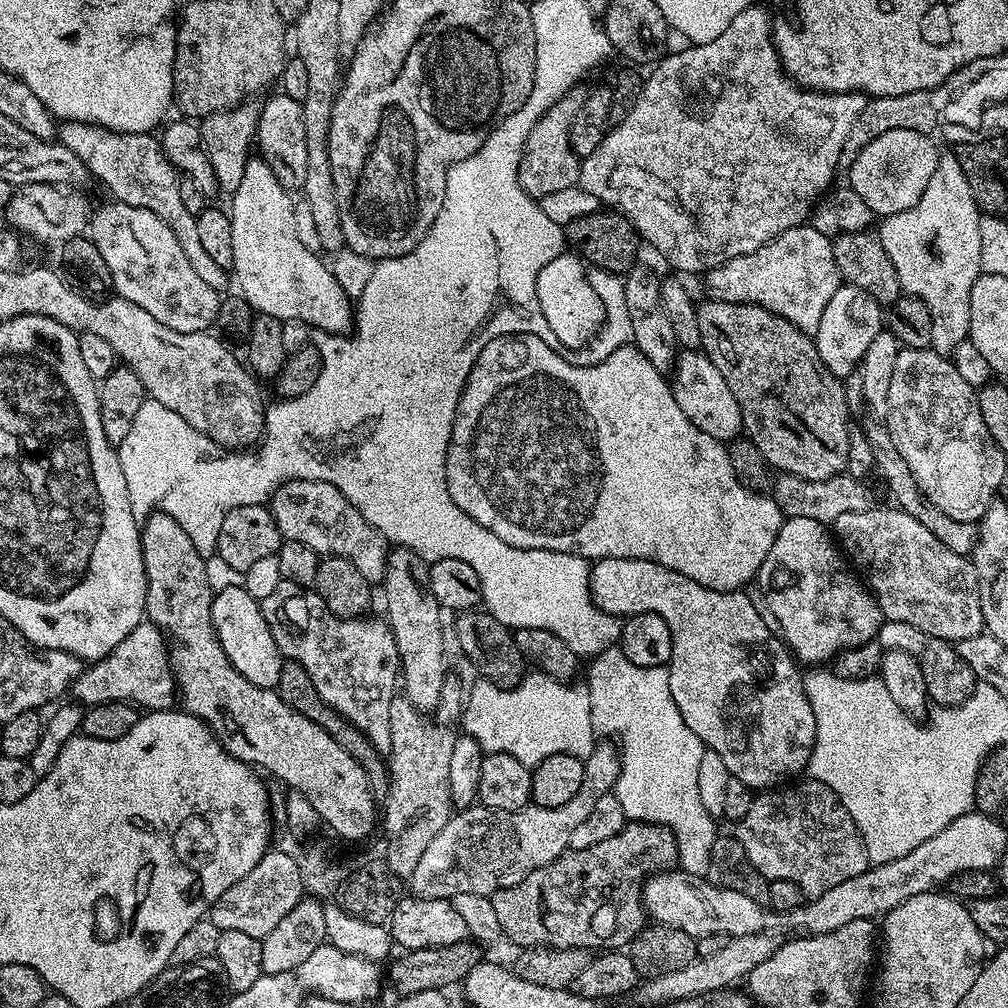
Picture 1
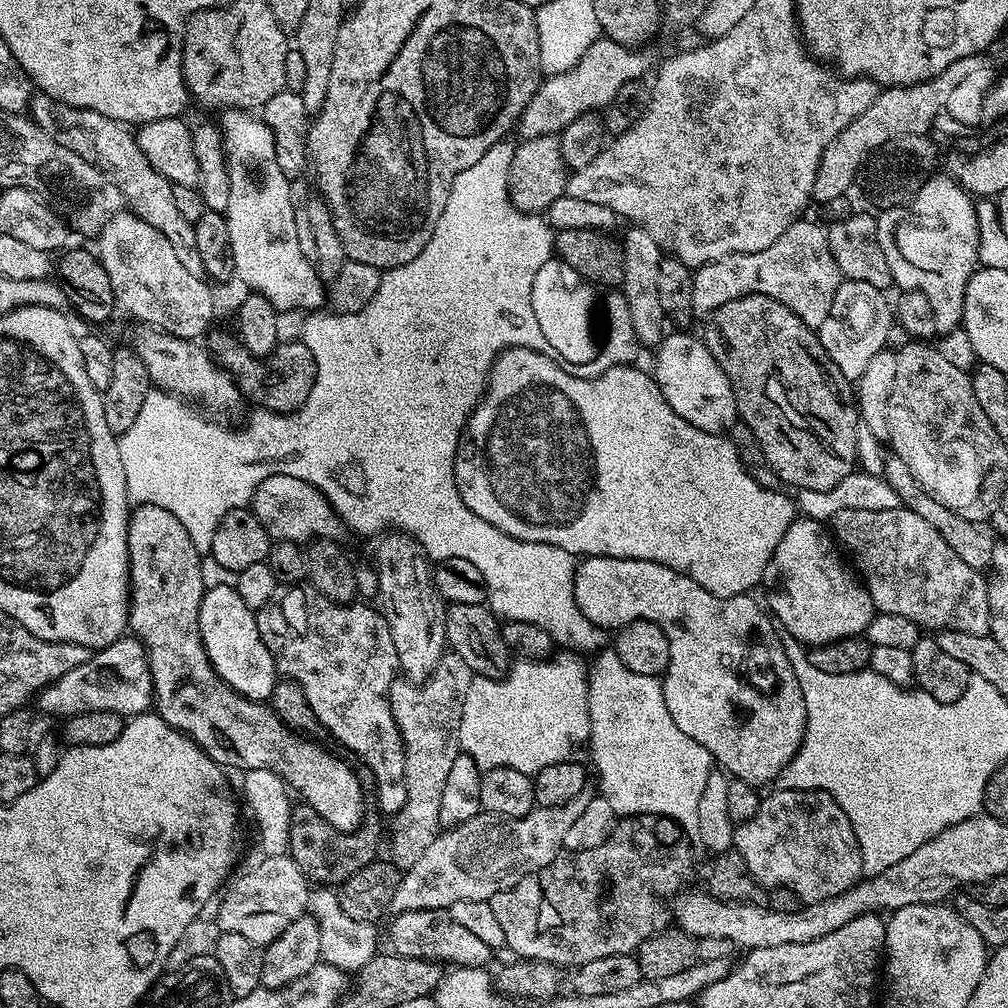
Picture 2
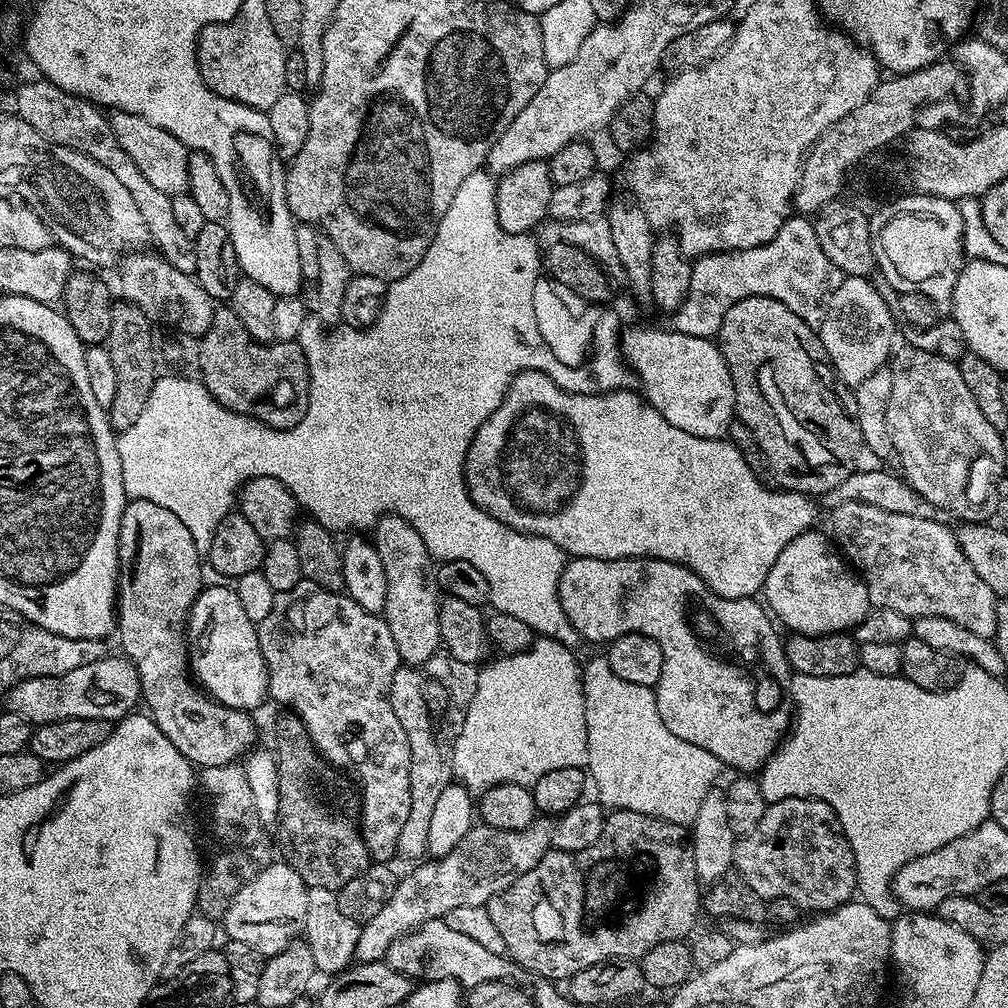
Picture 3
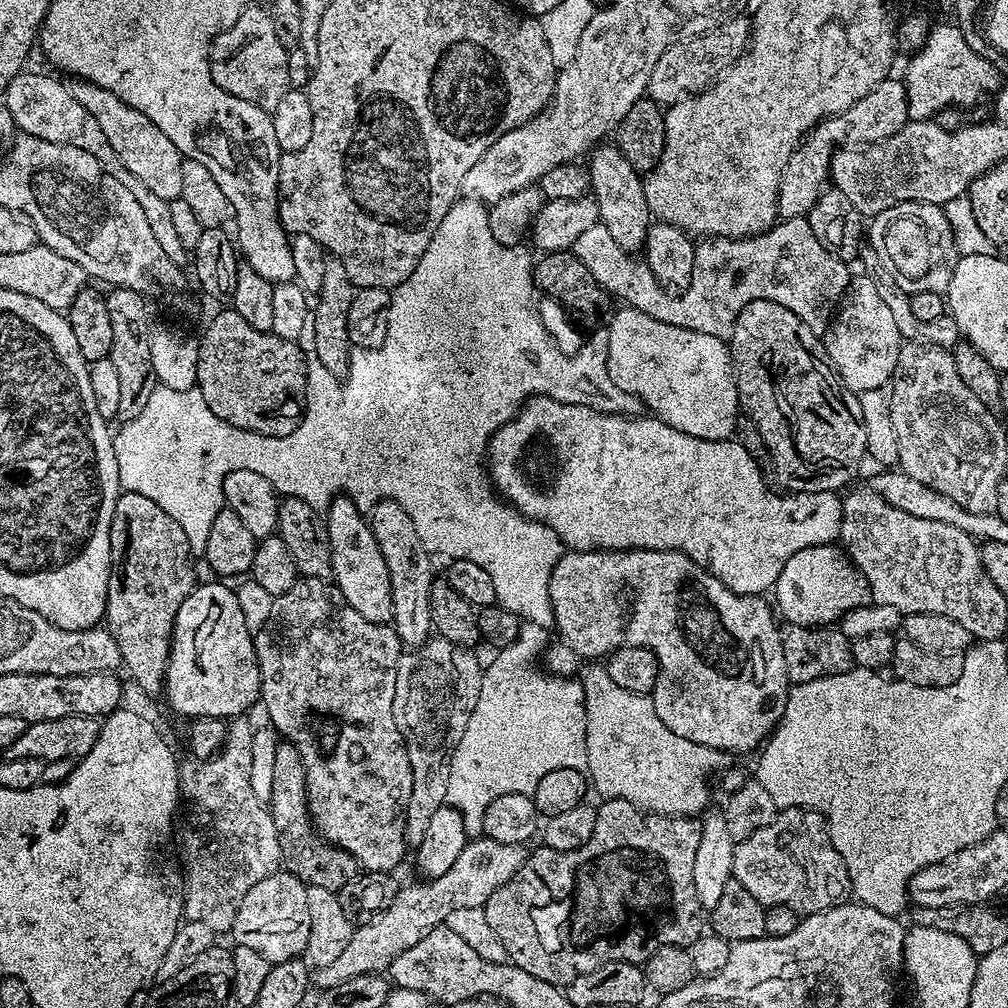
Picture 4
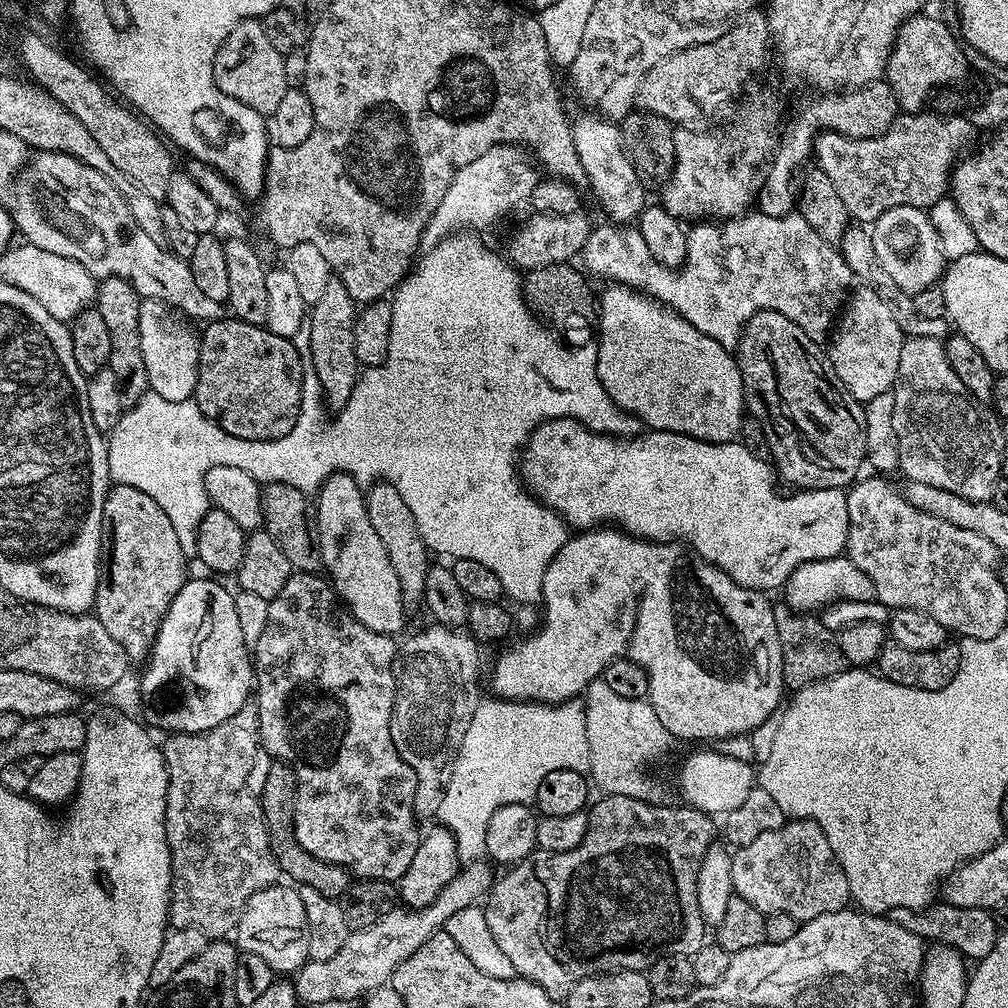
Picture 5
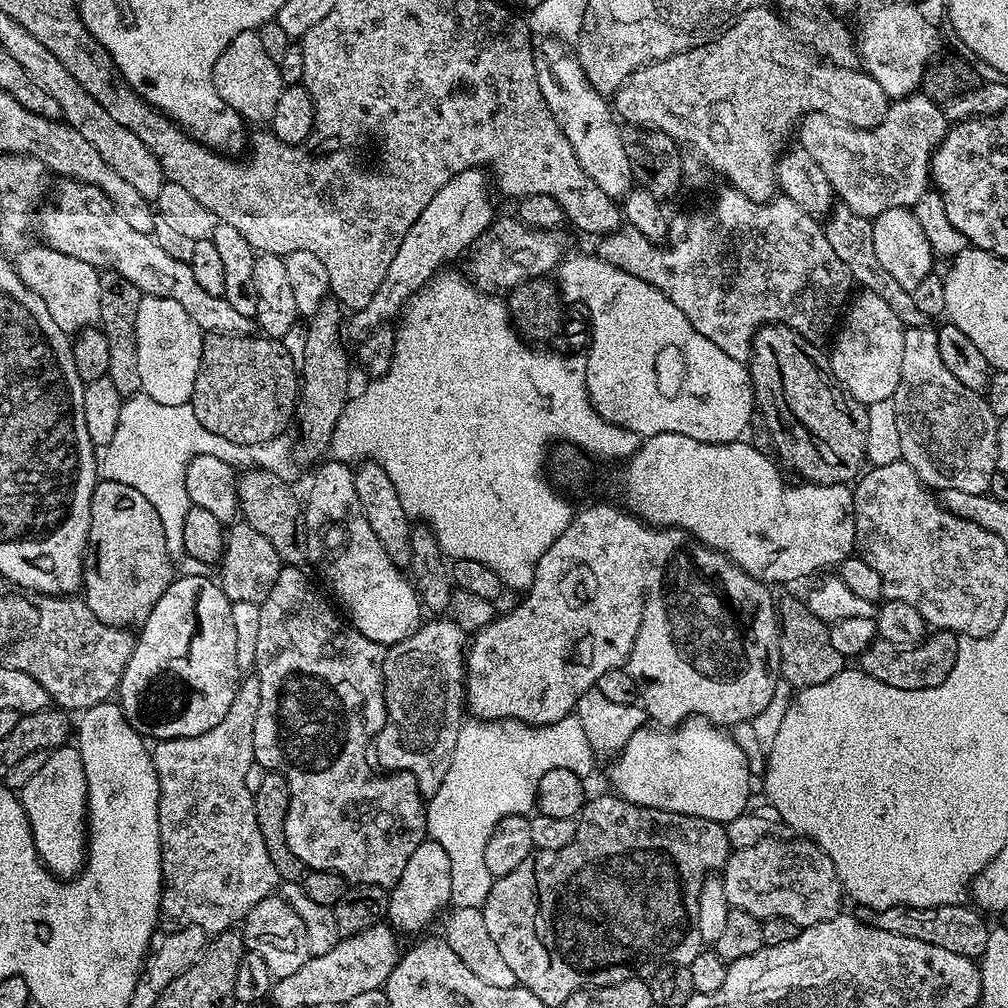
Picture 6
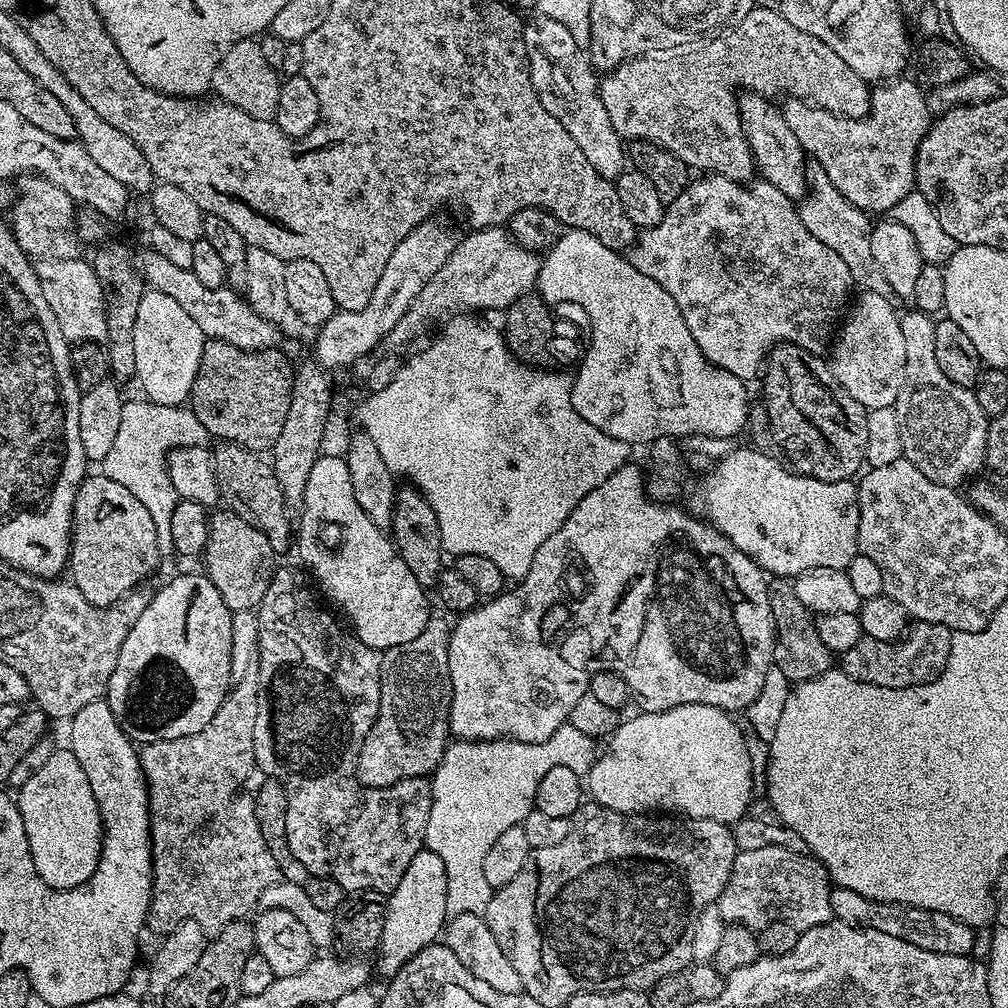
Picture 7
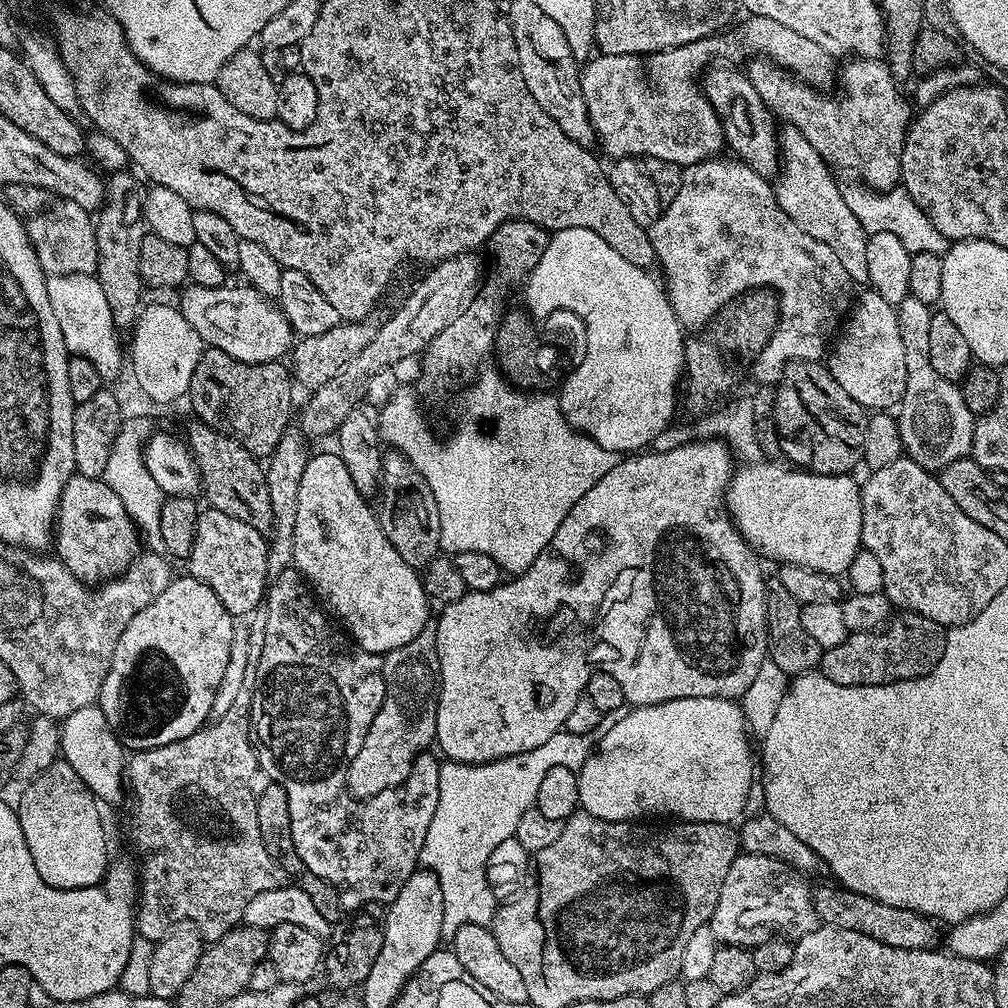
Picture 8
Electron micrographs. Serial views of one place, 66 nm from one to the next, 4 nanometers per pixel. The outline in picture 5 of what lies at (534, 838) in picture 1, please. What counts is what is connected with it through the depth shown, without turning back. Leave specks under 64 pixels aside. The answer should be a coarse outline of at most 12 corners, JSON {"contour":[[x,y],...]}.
{"contour":[[468,862],[425,908],[393,906],[295,973],[301,1005],[353,1000],[494,883]]}

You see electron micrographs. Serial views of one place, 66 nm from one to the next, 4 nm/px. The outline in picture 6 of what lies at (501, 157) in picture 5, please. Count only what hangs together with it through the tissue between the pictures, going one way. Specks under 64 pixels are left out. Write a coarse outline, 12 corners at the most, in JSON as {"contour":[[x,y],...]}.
{"contour":[[452,176],[406,232],[352,328],[402,309],[492,227],[488,180]]}

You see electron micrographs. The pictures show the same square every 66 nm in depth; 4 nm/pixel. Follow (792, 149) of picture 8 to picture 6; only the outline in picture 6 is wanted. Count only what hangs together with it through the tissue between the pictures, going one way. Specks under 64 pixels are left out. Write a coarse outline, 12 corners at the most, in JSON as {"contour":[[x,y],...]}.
{"contour":[[833,207],[822,224],[861,289],[909,328],[929,327],[874,254],[872,220]]}

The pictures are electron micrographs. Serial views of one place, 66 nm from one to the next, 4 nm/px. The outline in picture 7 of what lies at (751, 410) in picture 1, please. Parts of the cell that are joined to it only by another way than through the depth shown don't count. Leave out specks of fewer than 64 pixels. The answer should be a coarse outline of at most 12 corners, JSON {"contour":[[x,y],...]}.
{"contour":[[781,342],[762,369],[776,443],[816,480],[865,467],[868,412],[823,355]]}

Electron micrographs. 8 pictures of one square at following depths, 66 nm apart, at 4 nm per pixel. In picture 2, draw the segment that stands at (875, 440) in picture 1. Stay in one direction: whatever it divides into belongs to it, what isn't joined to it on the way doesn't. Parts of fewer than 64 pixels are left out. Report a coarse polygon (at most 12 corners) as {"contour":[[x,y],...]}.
{"contour":[[895,454],[882,475],[966,566],[991,565],[991,523],[962,518],[922,490]]}

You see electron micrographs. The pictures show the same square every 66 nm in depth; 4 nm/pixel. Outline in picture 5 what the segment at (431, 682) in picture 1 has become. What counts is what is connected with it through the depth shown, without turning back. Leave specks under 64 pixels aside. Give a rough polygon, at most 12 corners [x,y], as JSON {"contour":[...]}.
{"contour":[[394,486],[365,493],[370,526],[407,605],[424,595],[430,553]]}

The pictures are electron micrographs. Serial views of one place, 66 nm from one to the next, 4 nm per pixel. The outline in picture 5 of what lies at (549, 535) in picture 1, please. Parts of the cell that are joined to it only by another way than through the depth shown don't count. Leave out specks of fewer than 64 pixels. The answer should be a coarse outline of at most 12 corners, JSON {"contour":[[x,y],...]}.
{"contour":[[539,424],[524,487],[572,530],[679,542],[783,589],[848,494],[779,496],[739,442]]}

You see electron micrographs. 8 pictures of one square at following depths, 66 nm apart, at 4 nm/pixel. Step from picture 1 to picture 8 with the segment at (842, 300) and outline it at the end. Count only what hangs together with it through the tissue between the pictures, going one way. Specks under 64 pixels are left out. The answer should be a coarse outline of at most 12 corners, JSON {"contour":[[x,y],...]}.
{"contour":[[874,291],[851,305],[826,367],[865,410],[906,390],[894,305]]}

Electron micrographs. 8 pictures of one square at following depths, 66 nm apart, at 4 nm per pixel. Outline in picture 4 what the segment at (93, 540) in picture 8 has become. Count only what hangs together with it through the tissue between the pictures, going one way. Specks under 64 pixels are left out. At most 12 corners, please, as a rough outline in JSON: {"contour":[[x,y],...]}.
{"contour":[[121,491],[103,623],[159,697],[178,606],[198,583],[158,501]]}

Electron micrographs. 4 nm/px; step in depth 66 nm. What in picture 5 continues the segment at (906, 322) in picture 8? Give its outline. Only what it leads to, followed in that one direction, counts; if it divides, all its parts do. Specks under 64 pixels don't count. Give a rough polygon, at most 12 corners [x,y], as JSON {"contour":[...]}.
{"contour":[[944,340],[898,358],[899,471],[991,501],[1004,432]]}

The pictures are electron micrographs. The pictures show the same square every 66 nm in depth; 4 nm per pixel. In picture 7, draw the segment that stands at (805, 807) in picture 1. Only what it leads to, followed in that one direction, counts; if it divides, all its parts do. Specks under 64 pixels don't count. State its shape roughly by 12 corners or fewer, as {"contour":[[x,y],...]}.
{"contour":[[792,846],[737,851],[728,924],[833,923],[821,860]]}

